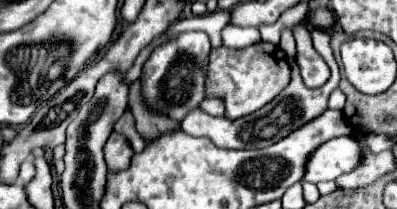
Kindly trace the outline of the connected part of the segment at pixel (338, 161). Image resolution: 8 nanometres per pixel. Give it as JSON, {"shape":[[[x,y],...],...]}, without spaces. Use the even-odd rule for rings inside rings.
{"shape":[[[341,136],[319,146],[305,170],[305,182],[329,182],[345,172],[353,172],[361,166],[363,150],[355,136]]]}

